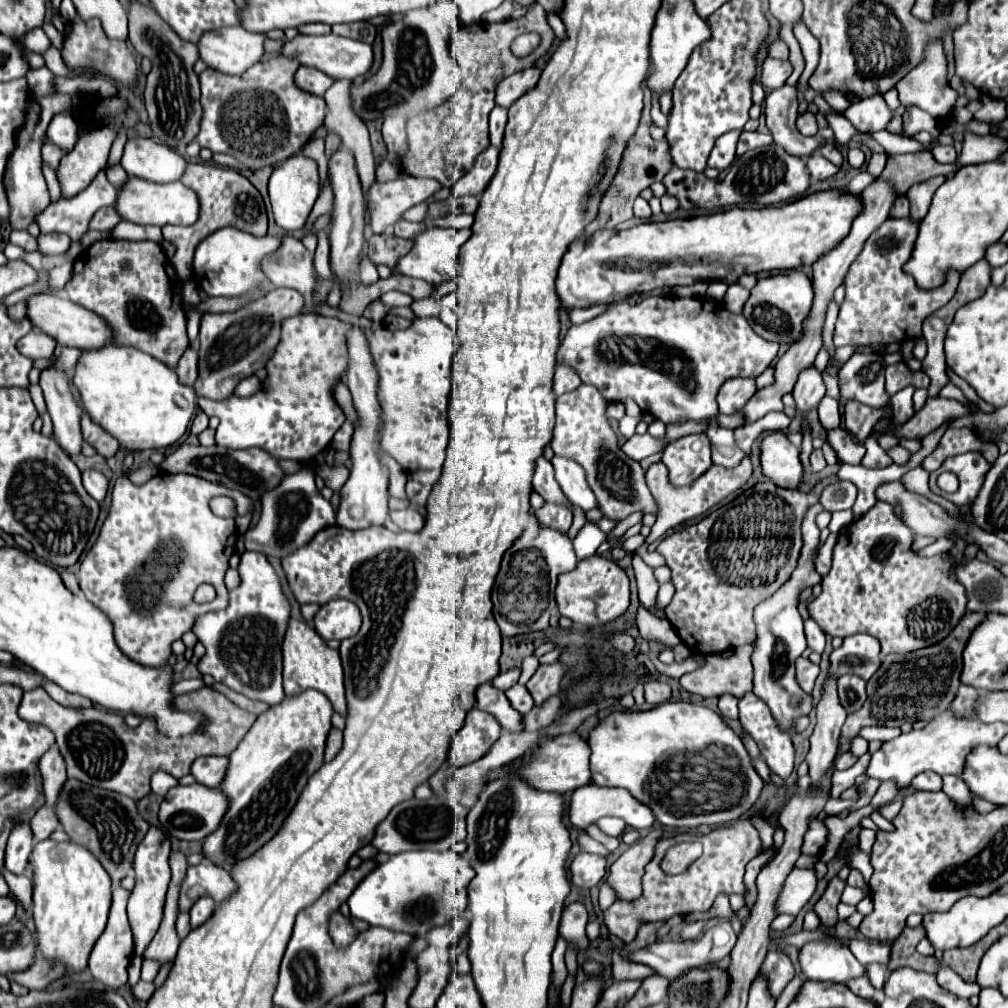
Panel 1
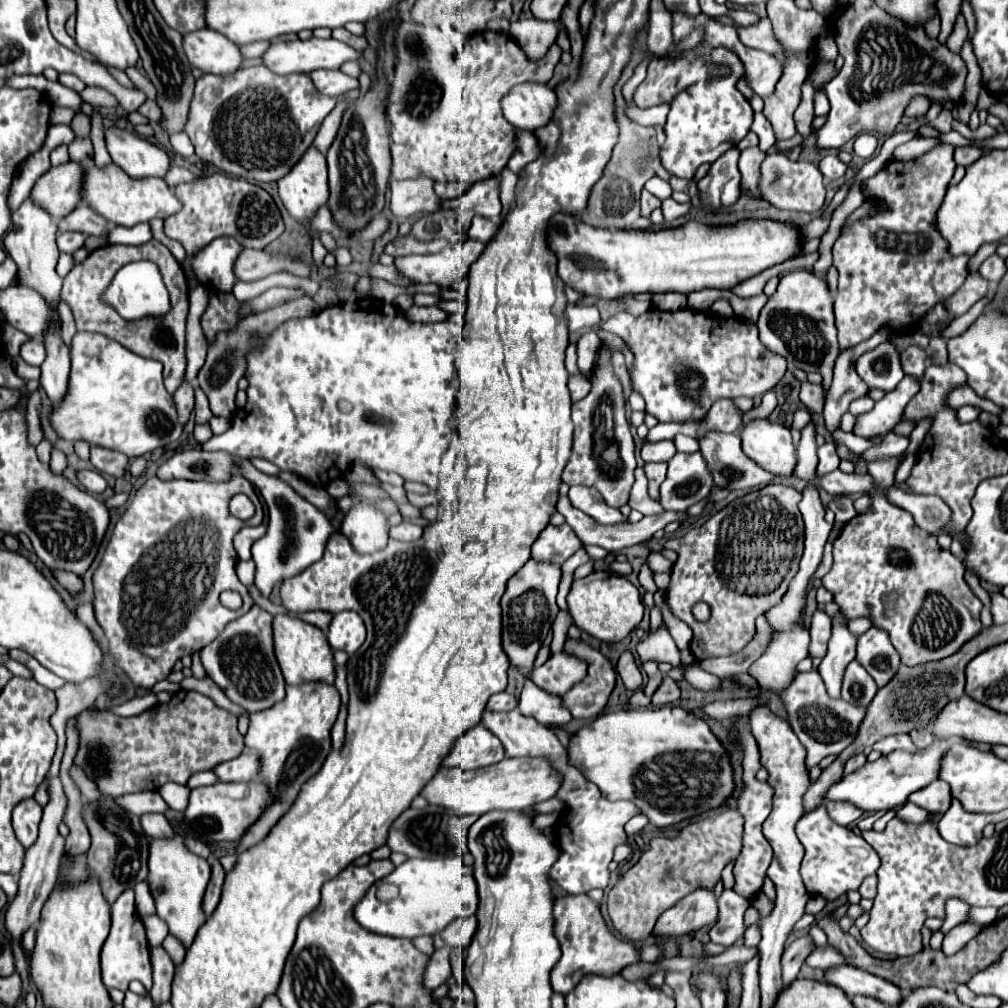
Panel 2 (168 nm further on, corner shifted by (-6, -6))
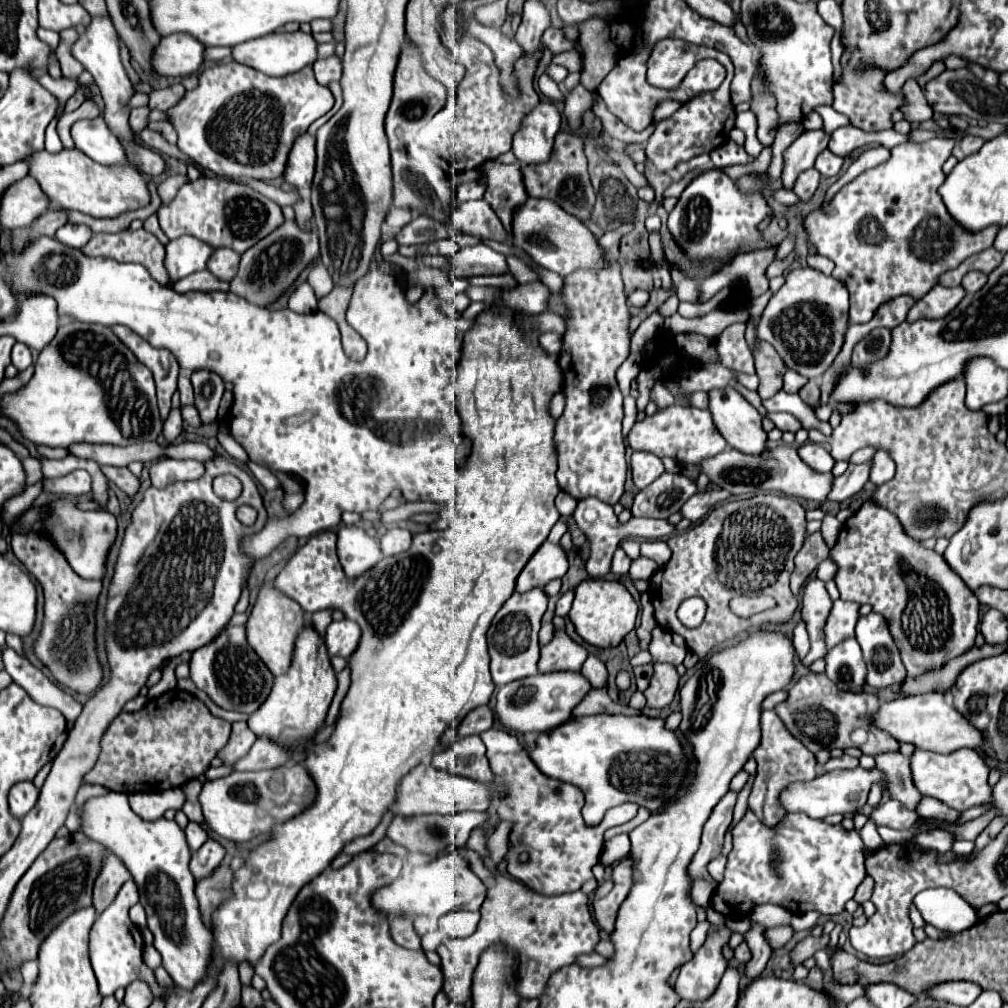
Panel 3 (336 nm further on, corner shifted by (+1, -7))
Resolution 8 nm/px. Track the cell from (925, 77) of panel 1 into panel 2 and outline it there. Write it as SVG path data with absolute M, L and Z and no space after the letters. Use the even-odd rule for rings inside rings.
M917 95L917 99L911 99L909 107L905 107L905 117L915 117L921 113L927 113L929 107L931 107L929 99L925 99L923 95Z

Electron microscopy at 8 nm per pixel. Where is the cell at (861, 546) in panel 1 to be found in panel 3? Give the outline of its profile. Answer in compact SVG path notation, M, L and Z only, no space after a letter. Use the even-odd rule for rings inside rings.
M864 502L844 524L830 554L838 564L836 586L840 598L870 604L874 612L888 620L908 678L938 670L974 646L980 610L978 598L940 554L922 548L920 542L906 536L892 512Z

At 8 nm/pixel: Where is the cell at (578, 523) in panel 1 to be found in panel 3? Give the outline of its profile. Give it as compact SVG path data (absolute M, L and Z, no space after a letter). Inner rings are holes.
M592 688L588 692L588 696L574 708L572 714L576 716L582 716L582 714L630 714L630 716L638 716L642 714L640 710L634 710L630 706L622 706L622 704L616 704L610 700L606 688Z

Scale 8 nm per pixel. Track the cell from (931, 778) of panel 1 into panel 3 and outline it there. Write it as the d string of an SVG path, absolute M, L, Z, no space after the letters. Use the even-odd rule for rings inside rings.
M924 796L918 804L918 816L936 818L936 820L944 820L944 822L956 822L962 814L958 810L952 810L946 804L930 798L930 796Z

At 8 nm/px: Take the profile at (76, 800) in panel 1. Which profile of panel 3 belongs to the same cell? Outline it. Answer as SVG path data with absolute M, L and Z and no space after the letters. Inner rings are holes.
M110 852L104 866L102 866L102 872L94 884L94 908L98 914L102 914L102 910L106 910L108 904L112 904L120 886L126 880L130 880L130 872L120 862L120 858Z

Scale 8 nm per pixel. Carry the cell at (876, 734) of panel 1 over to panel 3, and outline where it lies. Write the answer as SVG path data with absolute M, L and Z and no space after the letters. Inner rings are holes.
M900 752L896 754L880 754L876 756L876 768L886 776L886 792L892 800L898 800L908 810L916 812L918 800L922 794L914 788L910 776L910 762Z

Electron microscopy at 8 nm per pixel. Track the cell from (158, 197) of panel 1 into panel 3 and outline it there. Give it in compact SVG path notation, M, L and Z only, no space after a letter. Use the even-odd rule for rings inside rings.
M62 148L58 154L50 154L46 150L36 152L30 160L30 172L42 192L56 204L66 210L78 210L90 214L94 218L116 218L126 210L142 208L150 202L150 194L146 190L146 182L142 174L128 164L114 164L114 168L98 164L88 156L82 156L78 150Z

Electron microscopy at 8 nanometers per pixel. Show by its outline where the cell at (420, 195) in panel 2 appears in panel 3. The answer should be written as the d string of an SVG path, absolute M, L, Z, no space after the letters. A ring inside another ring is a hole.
M392 206L390 212L388 212L388 218L386 218L386 224L388 224L392 230L400 230L400 228L406 226L410 220L412 220L412 212L410 212L408 208L396 208L396 206Z

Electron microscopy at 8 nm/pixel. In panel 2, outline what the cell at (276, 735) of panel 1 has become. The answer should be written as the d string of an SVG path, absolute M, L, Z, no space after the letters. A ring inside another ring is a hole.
M305 683L299 687L287 685L287 695L281 703L251 715L245 745L259 755L261 765L257 779L265 783L271 803L261 813L261 817L243 833L237 843L237 853L243 853L263 841L273 825L291 809L301 791L301 785L309 781L309 777L317 775L317 771L323 767L323 761L331 751L331 727L337 719L339 705L341 701L337 689L325 683Z

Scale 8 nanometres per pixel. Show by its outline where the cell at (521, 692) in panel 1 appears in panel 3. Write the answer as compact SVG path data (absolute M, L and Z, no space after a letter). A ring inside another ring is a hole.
M546 672L534 674L526 680L514 680L514 684L506 684L496 694L494 716L496 722L510 732L544 732L552 730L558 724L570 720L572 710L580 704L580 700L590 690L590 682L580 672Z

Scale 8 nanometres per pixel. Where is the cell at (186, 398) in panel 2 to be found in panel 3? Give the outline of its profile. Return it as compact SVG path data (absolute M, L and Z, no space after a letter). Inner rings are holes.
M172 410L170 416L168 416L168 420L164 422L162 434L164 434L166 442L174 442L180 436L180 432L182 432L182 416L180 416L180 410Z

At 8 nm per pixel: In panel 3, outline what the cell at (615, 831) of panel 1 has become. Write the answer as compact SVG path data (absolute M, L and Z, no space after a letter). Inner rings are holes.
M490 728L482 732L480 738L486 744L492 774L506 788L506 794L498 802L498 816L512 824L508 834L508 852L504 856L508 862L508 872L512 878L520 880L526 888L538 894L564 894L580 890L586 880L594 878L592 866L600 860L604 832L632 820L638 812L638 804L614 806L606 812L600 826L588 828L580 812L584 796L578 786L540 774L518 738L502 728ZM520 852L528 852L530 862L520 864Z

